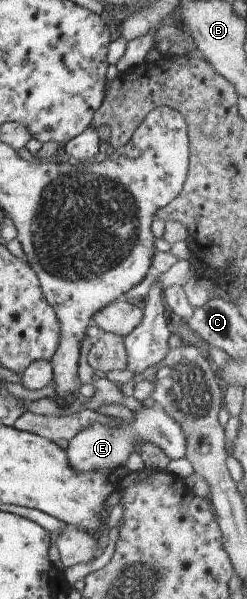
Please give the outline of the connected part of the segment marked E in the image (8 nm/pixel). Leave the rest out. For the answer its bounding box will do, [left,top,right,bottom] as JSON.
[65,404,186,473]

